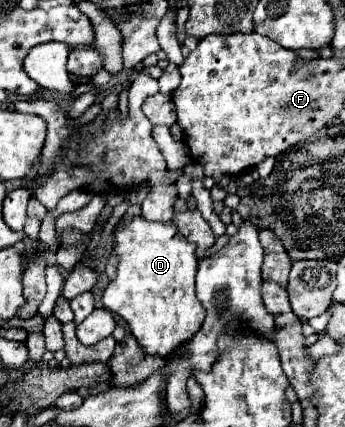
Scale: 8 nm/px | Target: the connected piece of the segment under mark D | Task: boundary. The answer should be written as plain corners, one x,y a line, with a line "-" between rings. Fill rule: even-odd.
136,215
132,219
122,217
114,227
114,253
118,265
116,265
116,277
110,279
108,287
104,289
102,303
108,311
120,315
128,323
130,333
150,355
166,357
176,345
190,341
190,337
200,329
204,321
206,311
194,293
194,277
198,269
198,259
194,249
196,245
184,241
178,235
174,223
146,221
142,215

